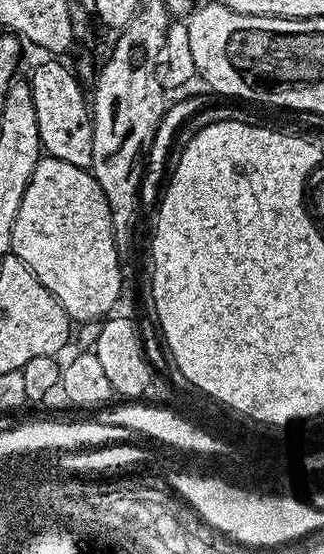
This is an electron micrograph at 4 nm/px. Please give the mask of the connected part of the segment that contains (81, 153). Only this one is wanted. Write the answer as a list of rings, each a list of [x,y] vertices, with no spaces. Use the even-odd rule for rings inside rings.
[[[56,58],[46,60],[27,79],[35,101],[35,121],[44,154],[50,159],[67,161],[67,165],[89,169],[92,165],[93,116],[87,95],[81,92],[82,80],[76,74],[73,76]]]

